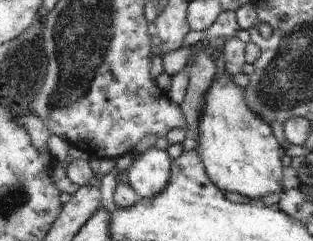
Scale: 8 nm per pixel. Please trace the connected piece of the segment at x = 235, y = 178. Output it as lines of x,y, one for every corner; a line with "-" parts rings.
226,72
222,75
213,73
197,119
195,151
205,166
207,177
220,190
239,193
251,199
251,203
257,203
269,193
282,191
281,157
284,151
269,125
247,109
242,89
229,80
230,76

